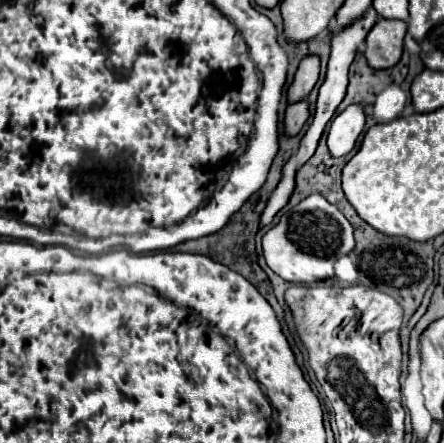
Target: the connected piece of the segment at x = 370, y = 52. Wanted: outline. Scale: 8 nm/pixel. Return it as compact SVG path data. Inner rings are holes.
M380 19L366 37L364 57L372 69L394 67L402 57L406 23L398 19Z

